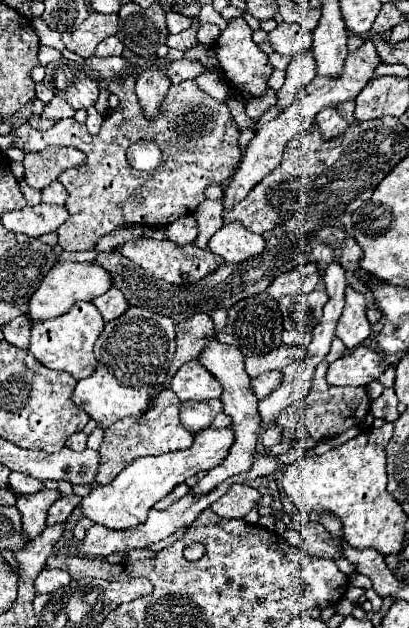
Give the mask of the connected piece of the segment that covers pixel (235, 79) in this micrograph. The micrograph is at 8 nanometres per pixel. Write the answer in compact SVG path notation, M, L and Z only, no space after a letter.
M235 18L235 20L229 20L229 26L221 32L213 48L219 60L219 72L223 80L237 94L245 94L249 98L261 98L267 92L267 80L273 72L273 66L269 64L269 56L253 42L251 36L253 36L253 30L247 26L247 22L243 18Z

